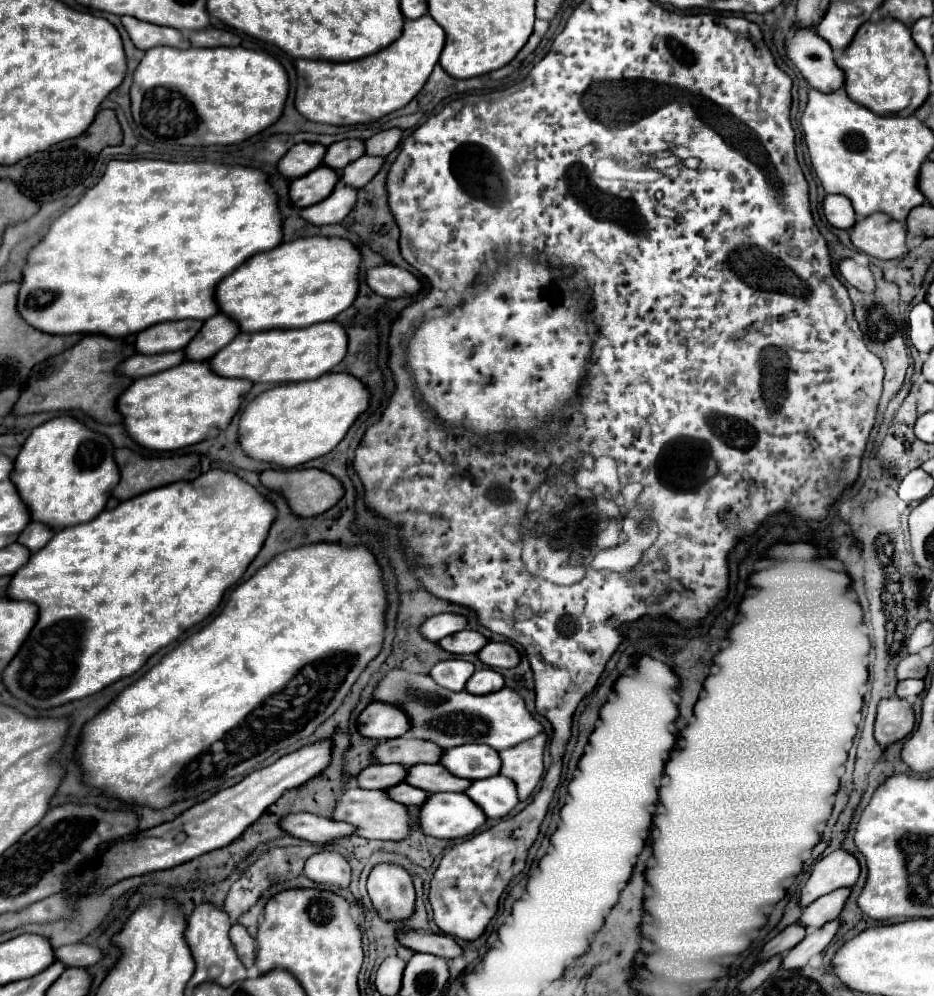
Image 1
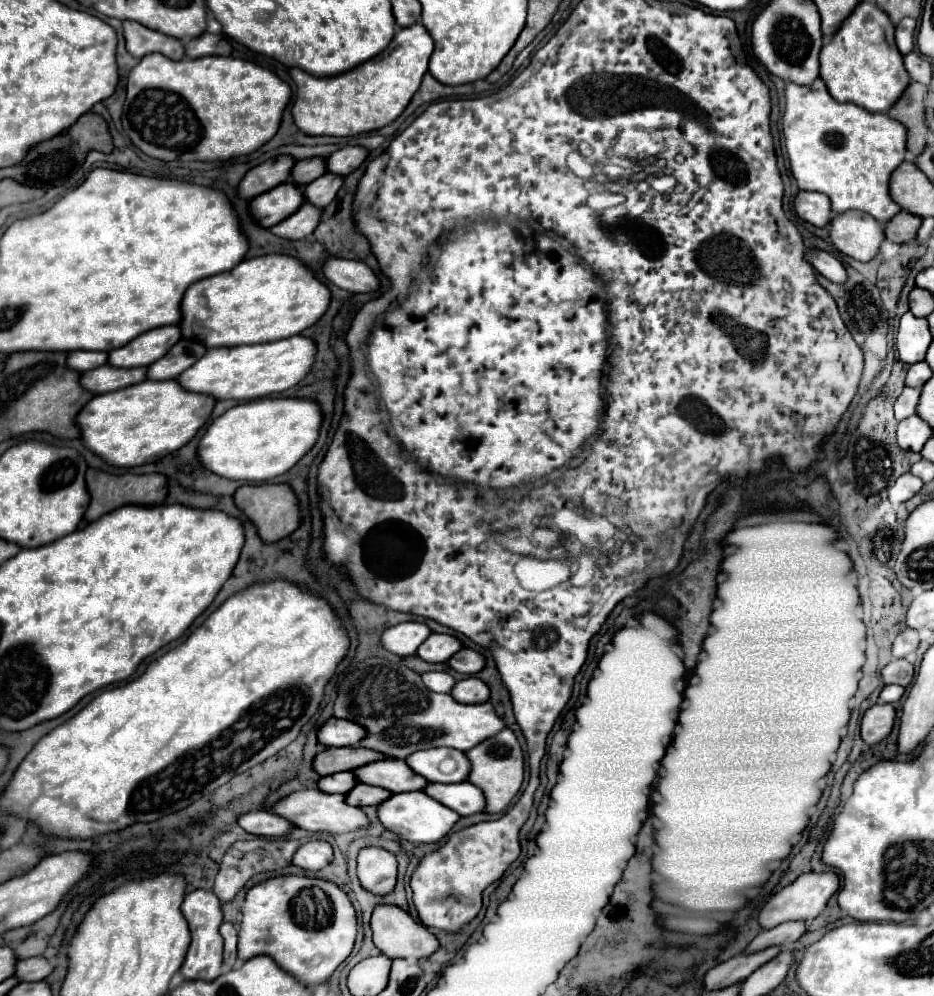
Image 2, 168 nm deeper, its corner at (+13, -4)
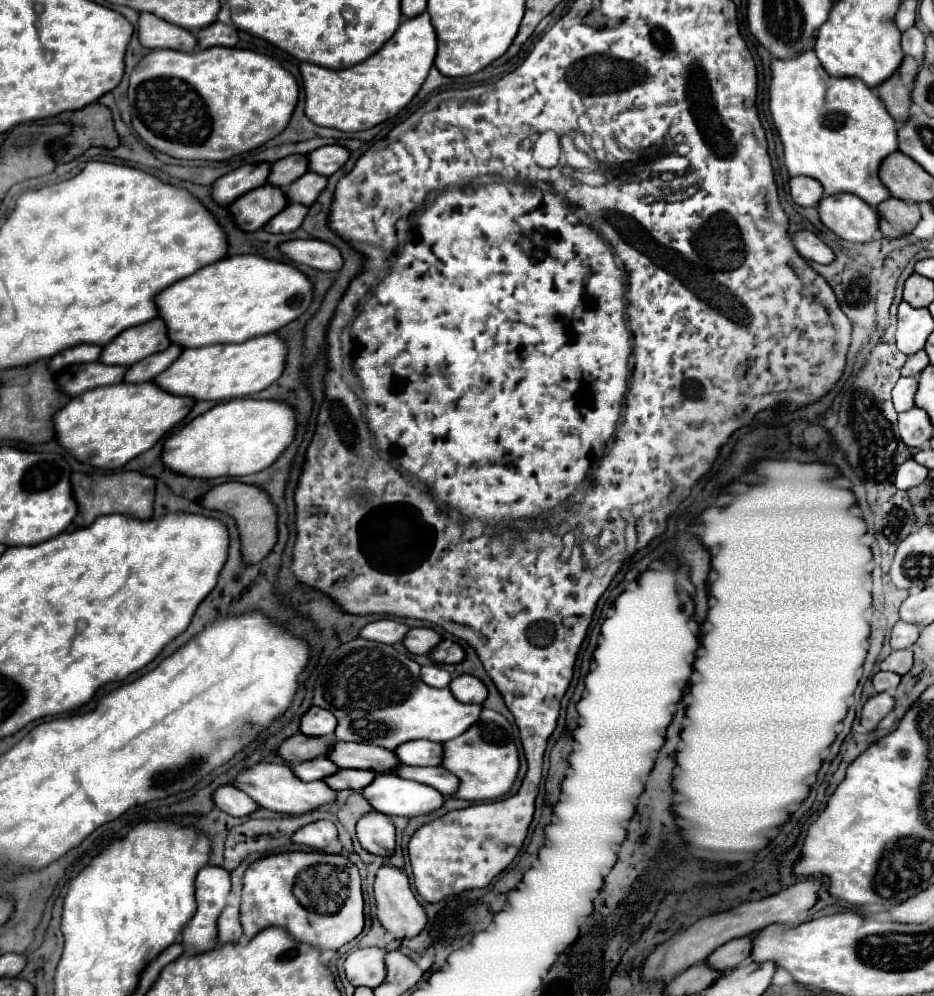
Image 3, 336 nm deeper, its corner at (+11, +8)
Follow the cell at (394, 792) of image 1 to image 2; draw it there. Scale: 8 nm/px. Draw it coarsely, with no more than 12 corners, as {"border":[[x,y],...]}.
{"border":[[356,784],[346,792],[350,806],[378,806],[388,790]]}

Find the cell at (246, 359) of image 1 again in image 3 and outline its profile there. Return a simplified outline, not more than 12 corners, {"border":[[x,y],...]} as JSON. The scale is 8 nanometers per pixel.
{"border":[[274,332],[186,348],[156,376],[170,394],[232,400],[274,384]]}

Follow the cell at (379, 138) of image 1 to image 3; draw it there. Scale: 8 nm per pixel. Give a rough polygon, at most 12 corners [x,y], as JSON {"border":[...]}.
{"border":[[338,144],[308,154],[310,172],[332,176],[350,150]]}

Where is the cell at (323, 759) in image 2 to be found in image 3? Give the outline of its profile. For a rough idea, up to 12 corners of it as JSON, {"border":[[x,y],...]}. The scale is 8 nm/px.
{"border":[[294,734],[278,754],[286,762],[328,756],[330,738]]}

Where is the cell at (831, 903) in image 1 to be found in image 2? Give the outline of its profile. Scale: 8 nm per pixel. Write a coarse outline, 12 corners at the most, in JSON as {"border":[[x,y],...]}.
{"border":[[784,922],[762,930],[746,954],[786,946],[806,932],[804,922]]}

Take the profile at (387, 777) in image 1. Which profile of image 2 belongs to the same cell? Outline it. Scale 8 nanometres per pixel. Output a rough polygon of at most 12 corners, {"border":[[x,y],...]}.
{"border":[[338,772],[322,776],[318,790],[346,794],[356,784],[354,774]]}

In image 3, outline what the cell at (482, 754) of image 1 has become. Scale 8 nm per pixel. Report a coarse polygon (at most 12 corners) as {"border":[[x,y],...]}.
{"border":[[412,740],[396,756],[408,766],[442,766],[444,744]]}

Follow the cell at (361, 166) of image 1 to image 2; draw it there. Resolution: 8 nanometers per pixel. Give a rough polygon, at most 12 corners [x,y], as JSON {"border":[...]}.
{"border":[[326,172],[304,186],[308,204],[326,208],[334,200],[342,176]]}

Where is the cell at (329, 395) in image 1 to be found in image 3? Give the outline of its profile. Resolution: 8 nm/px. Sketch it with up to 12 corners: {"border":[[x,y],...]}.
{"border":[[236,398],[174,432],[162,452],[192,478],[272,466],[296,408]]}

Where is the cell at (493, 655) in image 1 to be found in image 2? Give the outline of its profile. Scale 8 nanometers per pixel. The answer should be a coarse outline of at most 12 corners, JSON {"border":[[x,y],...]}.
{"border":[[462,648],[448,666],[462,674],[476,674],[484,668],[484,656]]}

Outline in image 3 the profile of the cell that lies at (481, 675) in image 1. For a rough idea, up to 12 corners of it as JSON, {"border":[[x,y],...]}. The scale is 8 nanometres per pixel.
{"border":[[470,674],[456,676],[450,690],[460,702],[482,704],[484,682]]}

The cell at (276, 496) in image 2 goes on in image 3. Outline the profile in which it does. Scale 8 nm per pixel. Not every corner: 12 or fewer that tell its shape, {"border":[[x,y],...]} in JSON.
{"border":[[254,484],[214,486],[202,506],[228,512],[256,564],[278,538],[278,512]]}

